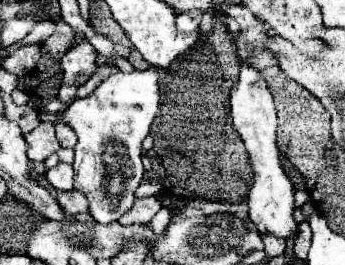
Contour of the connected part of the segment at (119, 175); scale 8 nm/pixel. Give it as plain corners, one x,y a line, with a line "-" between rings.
148,67
144,71
114,73
100,83
90,97
74,99
62,113
44,113
42,121
64,123
78,135
74,147
74,187
80,189
90,201
92,217
102,223
114,223
134,203
134,191
144,175
142,167
142,141
150,131
152,119
160,105
158,71

